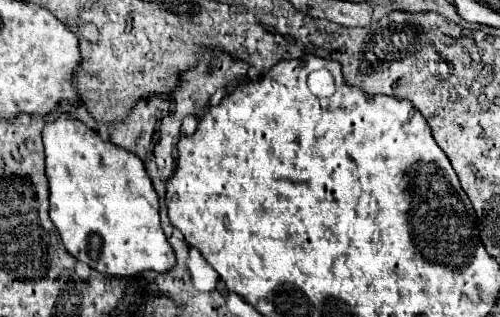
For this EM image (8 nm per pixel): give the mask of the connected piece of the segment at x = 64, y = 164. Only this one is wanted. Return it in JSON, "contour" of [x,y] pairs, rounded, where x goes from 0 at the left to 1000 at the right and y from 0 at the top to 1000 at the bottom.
{"contour":[[[144,363],[92,388],[84,445],[100,584],[100,691],[140,804],[200,861],[252,874],[292,849],[336,855],[352,830],[320,716],[316,615],[272,483],[208,445]]]}

